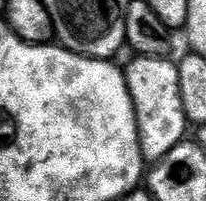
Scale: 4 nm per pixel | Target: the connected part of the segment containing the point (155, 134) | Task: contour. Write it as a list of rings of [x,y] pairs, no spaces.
[[[169,57],[133,59],[130,67],[125,67],[126,87],[134,105],[134,115],[138,125],[138,139],[143,159],[147,163],[159,162],[172,148],[176,148],[187,137],[188,123],[184,112],[184,100],[180,100],[180,76],[178,68]]]

